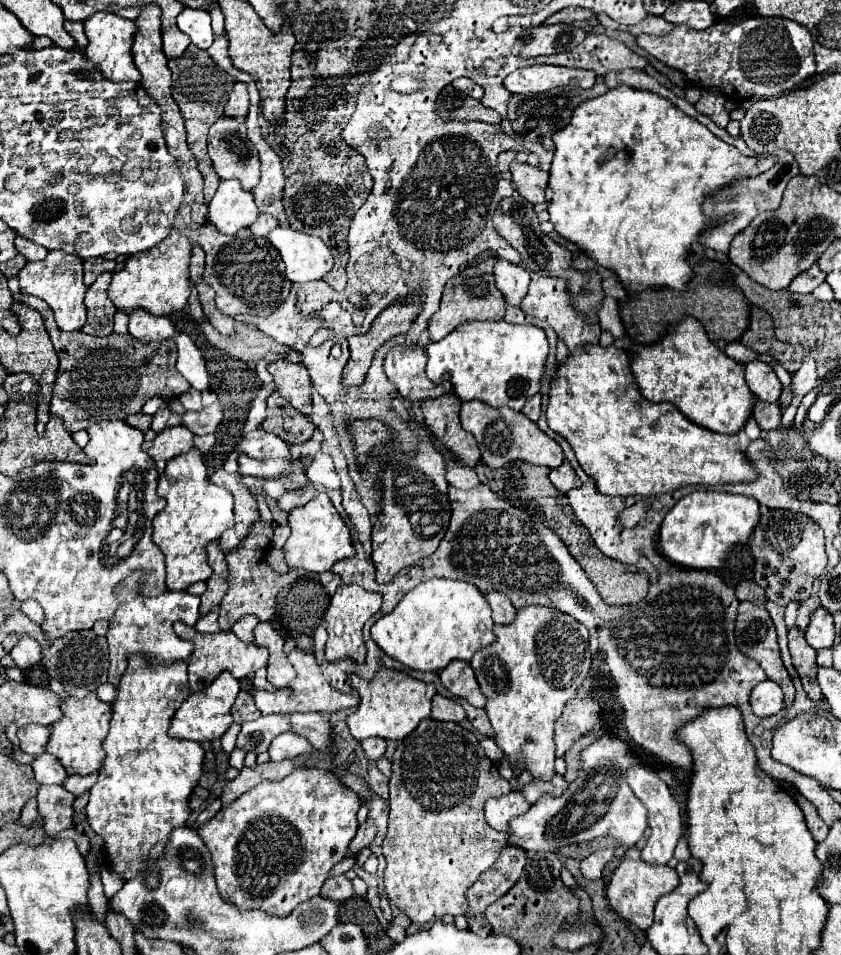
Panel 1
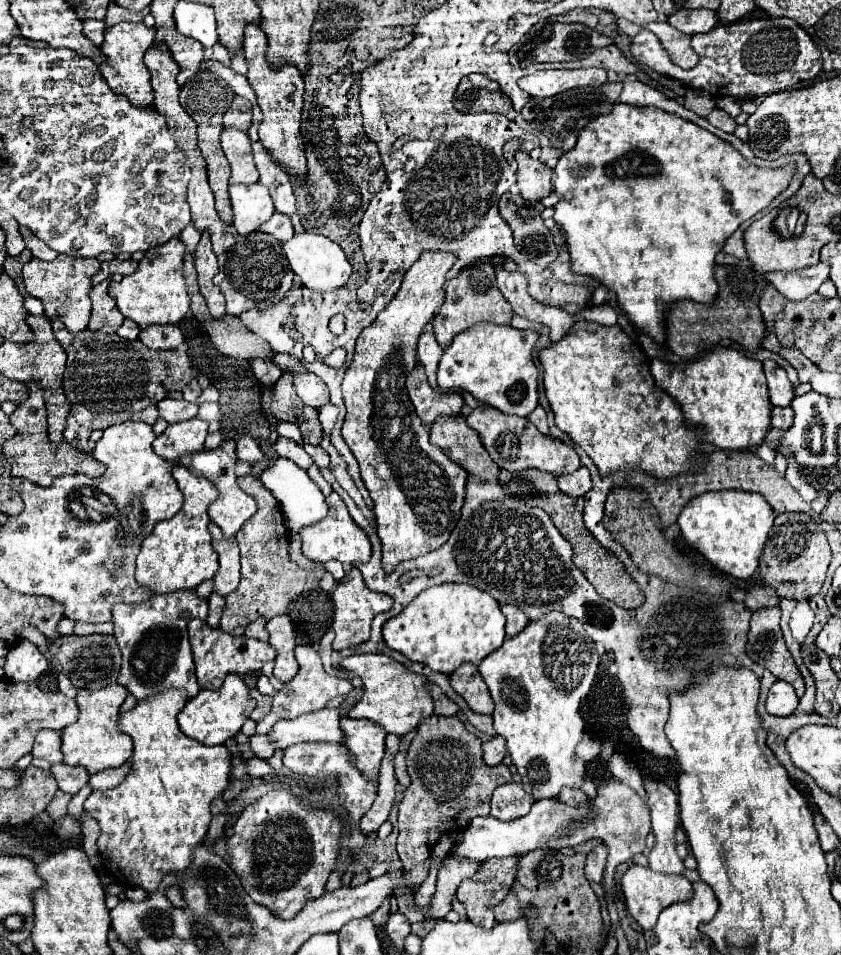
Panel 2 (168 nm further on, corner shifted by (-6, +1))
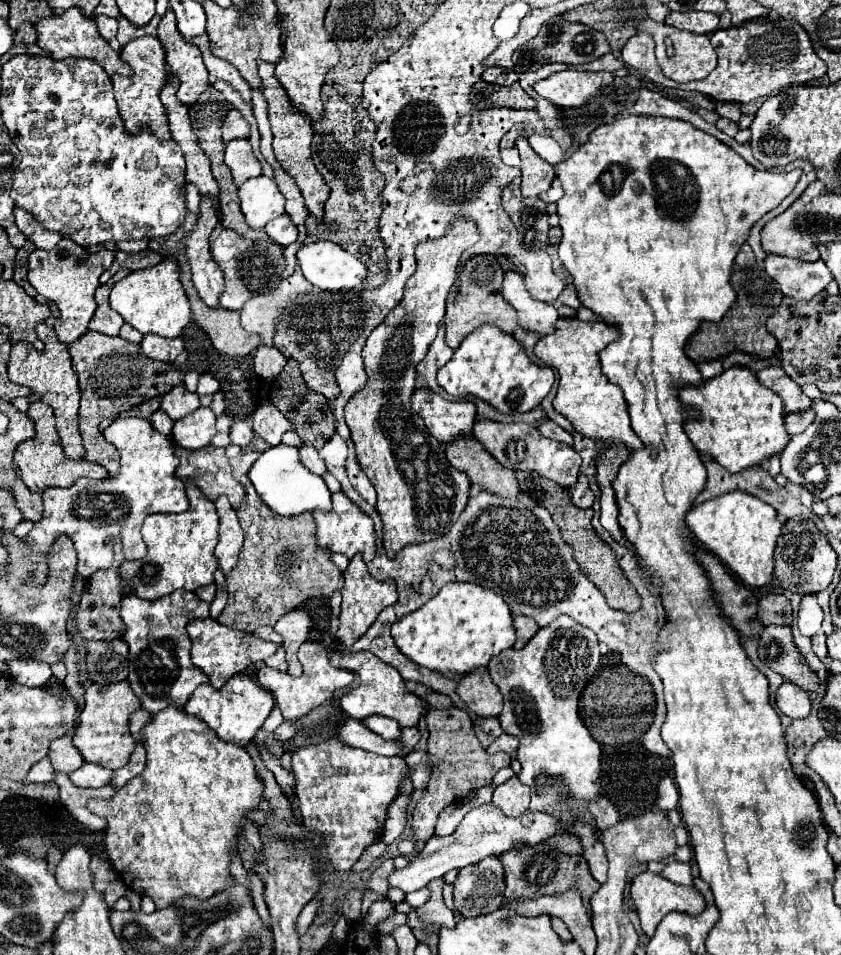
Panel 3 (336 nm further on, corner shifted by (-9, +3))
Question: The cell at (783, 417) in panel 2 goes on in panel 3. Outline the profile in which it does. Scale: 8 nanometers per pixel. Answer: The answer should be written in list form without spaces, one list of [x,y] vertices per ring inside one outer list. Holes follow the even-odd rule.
[[[808,410],[804,414],[786,414],[786,430],[788,434],[802,434],[812,422],[814,422],[816,414],[814,410]]]

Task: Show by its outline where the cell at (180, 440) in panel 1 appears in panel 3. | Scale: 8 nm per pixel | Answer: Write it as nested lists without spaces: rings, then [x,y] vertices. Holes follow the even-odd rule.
[[[200,406],[190,416],[174,422],[174,430],[172,430],[174,442],[188,450],[204,448],[210,444],[212,436],[216,434],[214,422],[216,422],[216,414],[210,408]]]

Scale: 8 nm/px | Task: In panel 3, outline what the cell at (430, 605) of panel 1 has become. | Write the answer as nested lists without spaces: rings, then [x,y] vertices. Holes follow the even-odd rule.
[[[450,582],[428,600],[420,610],[406,614],[392,626],[396,646],[412,658],[412,662],[436,670],[468,674],[476,668],[488,666],[490,658],[508,650],[516,642],[512,614],[500,594],[478,584]]]

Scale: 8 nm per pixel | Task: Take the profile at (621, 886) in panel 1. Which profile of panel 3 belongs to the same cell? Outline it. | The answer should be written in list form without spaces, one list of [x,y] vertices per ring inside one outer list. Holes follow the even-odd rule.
[[[642,872],[638,874],[634,880],[632,880],[632,888],[630,888],[630,894],[632,894],[632,900],[636,904],[636,912],[638,912],[638,918],[642,922],[642,930],[648,938],[654,936],[654,930],[656,926],[662,922],[662,918],[668,914],[668,912],[686,912],[686,914],[700,914],[704,908],[706,908],[706,902],[704,898],[700,896],[700,892],[696,888],[688,888],[688,886],[680,886],[680,884],[672,884],[670,880],[658,876],[658,874],[652,874],[652,872]]]

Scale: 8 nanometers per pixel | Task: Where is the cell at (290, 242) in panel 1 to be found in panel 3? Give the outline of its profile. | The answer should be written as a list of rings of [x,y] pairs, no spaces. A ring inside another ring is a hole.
[[[334,242],[304,244],[298,250],[298,264],[304,278],[320,290],[360,290],[366,266]]]

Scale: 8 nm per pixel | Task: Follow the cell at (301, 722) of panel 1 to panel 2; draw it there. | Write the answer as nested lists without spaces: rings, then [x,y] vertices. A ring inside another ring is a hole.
[[[341,716],[339,722],[345,734],[343,746],[349,750],[349,758],[367,780],[373,780],[373,784],[377,784],[387,732],[379,730],[367,720],[353,720],[349,716]]]

